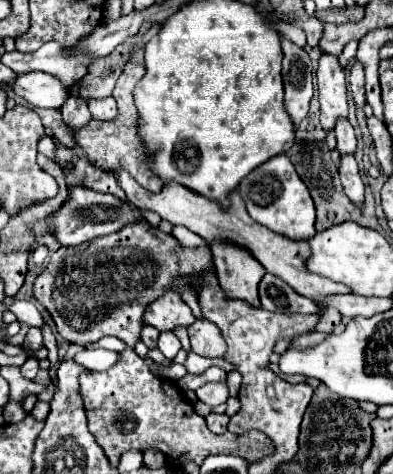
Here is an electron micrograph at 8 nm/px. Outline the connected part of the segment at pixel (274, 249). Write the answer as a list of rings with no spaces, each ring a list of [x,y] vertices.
[[[111,171],[119,183],[119,187],[127,193],[127,199],[137,207],[137,209],[149,209],[161,215],[161,219],[173,223],[173,225],[185,225],[193,233],[201,235],[211,243],[213,239],[223,239],[223,241],[233,241],[243,245],[253,253],[253,257],[273,275],[283,279],[287,285],[291,285],[297,293],[321,301],[329,293],[349,293],[349,289],[341,283],[335,283],[331,279],[313,275],[305,267],[305,259],[309,257],[309,245],[307,243],[293,243],[293,239],[285,239],[285,235],[277,235],[275,231],[269,231],[267,227],[261,227],[259,223],[253,223],[249,213],[245,211],[245,201],[241,199],[239,191],[233,189],[229,193],[231,205],[223,209],[219,203],[213,203],[213,199],[205,199],[205,195],[197,195],[197,191],[189,191],[189,187],[181,187],[179,183],[165,183],[159,193],[145,191],[133,177],[129,177],[129,171]]]

